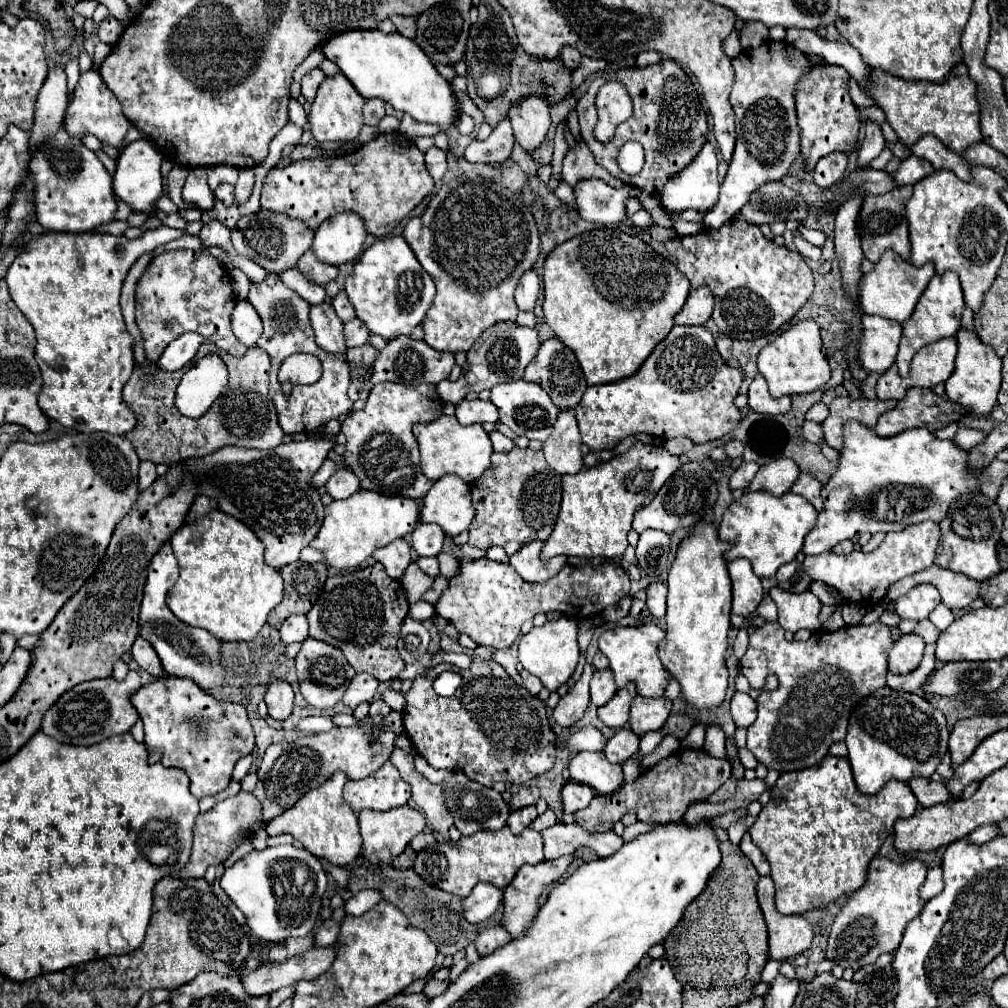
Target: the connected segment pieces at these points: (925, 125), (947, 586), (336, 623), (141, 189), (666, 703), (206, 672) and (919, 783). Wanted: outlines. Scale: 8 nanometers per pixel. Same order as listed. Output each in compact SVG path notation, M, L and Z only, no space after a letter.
M957 65L951 77L945 83L929 83L929 81L905 81L895 75L885 75L879 69L873 69L875 83L871 89L871 97L875 97L877 105L885 111L887 121L901 137L905 145L917 143L923 135L937 137L947 149L963 155L969 145L981 143L981 119L979 119L979 103L977 103L977 85L969 77L967 65Z
M931 565L929 571L909 575L907 579L901 579L899 583L895 583L891 587L891 591L887 593L887 597L889 599L899 599L919 583L935 585L941 593L943 603L949 609L969 607L973 601L979 599L979 587L981 587L979 583L975 583L973 579L967 579L965 575L955 575L953 571L943 571L937 565Z
M381 563L371 567L329 577L319 601L307 613L309 637L325 641L341 649L357 673L369 673L377 681L391 681L399 677L405 663L397 653L397 639L409 603L399 581L391 579Z
M137 139L131 145L125 145L119 159L117 159L117 171L115 171L115 181L113 181L113 191L115 195L127 203L131 207L131 211L135 213L147 213L147 215L155 215L157 213L157 201L163 193L161 187L161 153L159 149L147 141L147 139Z
M637 695L631 701L631 729L635 735L643 735L647 731L657 731L663 727L665 719L671 711L671 699L667 697L641 697Z
M165 543L161 547L159 555L155 555L155 559L151 561L149 577L145 583L145 595L143 595L143 603L141 603L141 615L139 615L139 635L153 645L153 649L157 651L157 655L161 659L165 673L169 673L171 677L191 679L205 693L213 695L215 689L221 689L225 685L225 677L227 677L227 671L221 665L221 659L223 659L221 641L205 629L189 627L187 623L179 621L169 611L169 607L165 603L165 595L175 585L177 575L179 575L179 567L175 563L175 555L173 555L169 543Z
M911 779L909 787L915 793L921 807L929 807L929 805L951 799L951 793L945 787L945 783L937 783L933 779Z

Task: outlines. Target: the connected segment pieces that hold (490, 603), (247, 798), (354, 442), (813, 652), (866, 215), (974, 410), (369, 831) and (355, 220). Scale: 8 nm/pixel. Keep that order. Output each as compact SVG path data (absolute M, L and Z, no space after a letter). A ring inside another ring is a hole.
M477 559L461 561L459 575L449 579L447 591L437 601L437 615L451 619L457 631L467 633L477 645L507 649L517 639L521 625L539 611L559 611L573 619L595 617L609 605L609 595L613 603L629 595L629 577L623 567L615 563L603 563L595 569L565 565L563 571L545 583L527 583L509 563L503 565L489 559Z
M239 791L235 797L215 803L213 809L209 809L207 813L201 813L199 819L195 821L191 857L187 865L181 869L179 879L201 879L207 867L223 863L249 835L249 827L259 821L259 815L261 815L261 803L255 799L253 793L247 793L247 791Z
M389 381L377 383L371 389L365 407L349 415L341 425L341 431L347 437L343 455L345 465L349 465L351 471L359 477L363 489L389 497L407 497L419 501L431 489L433 481L421 475L419 447L411 433L411 427L415 423L431 423L441 415L443 403L437 395L435 385L405 387Z
M875 621L873 625L855 625L843 627L839 631L815 631L807 641L787 641L783 637L783 629L777 623L763 623L751 637L749 651L741 659L741 671L749 679L753 689L761 689L757 699L757 719L747 729L747 749L767 765L779 773L799 771L811 765L817 765L835 741L843 741L847 735L847 721L853 705L859 697L867 697L885 687L887 677L887 659L895 641L891 637L891 627ZM767 675L775 675L779 679L779 687L767 691L763 685Z
M903 185L901 189L889 191L885 195L867 195L863 201L863 209L857 221L861 243L863 243L863 253L869 261L877 263L883 251L893 249L899 253L905 261L911 259L911 241L909 241L909 223L905 217L905 203L911 197L911 187Z
M959 331L957 345L959 351L955 359L955 371L945 383L945 395L951 403L961 405L973 417L989 417L997 403L1001 385L1001 359L995 355L995 351L991 351L991 347L983 347L983 343L979 343L977 335L971 331Z
M403 805L389 811L371 811L365 809L359 813L359 827L363 837L363 855L377 865L389 865L397 855L403 853L403 849L409 845L409 841L425 829L425 817L421 811Z
M355 213L333 215L315 229L311 251L321 263L339 267L359 255L365 237L363 221Z

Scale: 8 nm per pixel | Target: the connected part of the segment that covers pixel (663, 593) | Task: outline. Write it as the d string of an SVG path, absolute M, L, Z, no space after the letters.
M653 581L647 587L647 607L653 617L665 617L665 601L667 601L667 585L663 581Z

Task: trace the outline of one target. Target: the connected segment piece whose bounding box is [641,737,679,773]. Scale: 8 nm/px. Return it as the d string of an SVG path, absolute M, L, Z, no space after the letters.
M665 737L651 755L643 757L643 761L641 761L641 773L647 771L651 765L663 761L665 757L673 755L673 751L677 751L677 749L679 749L679 739L675 739L675 737Z

